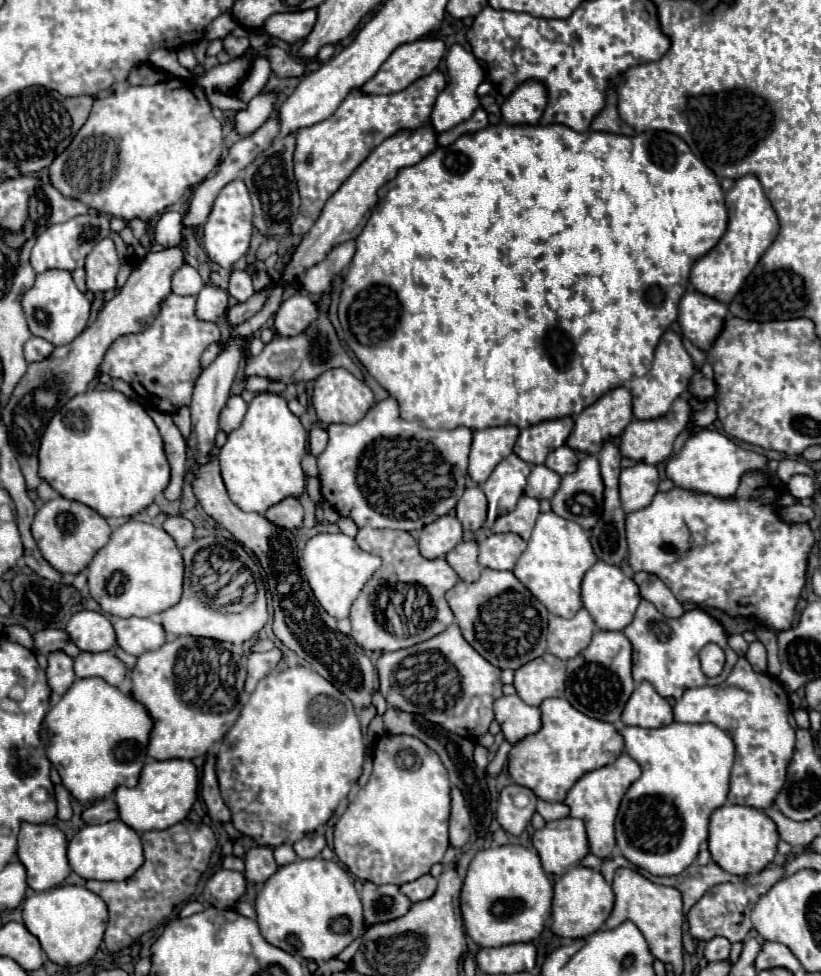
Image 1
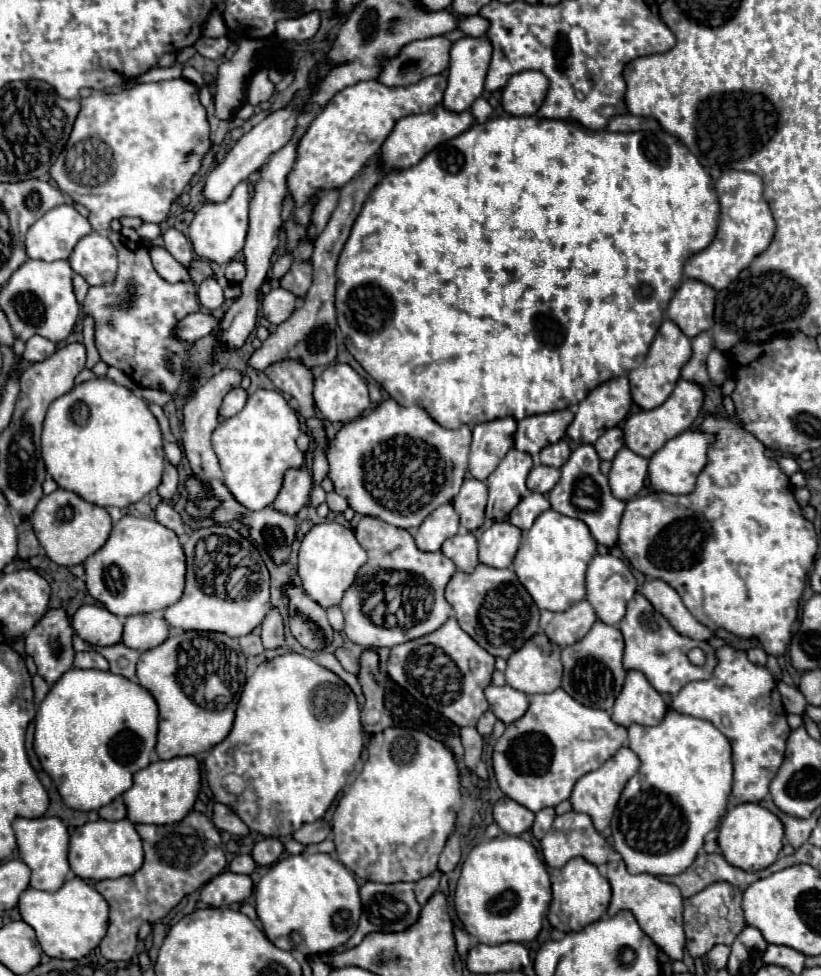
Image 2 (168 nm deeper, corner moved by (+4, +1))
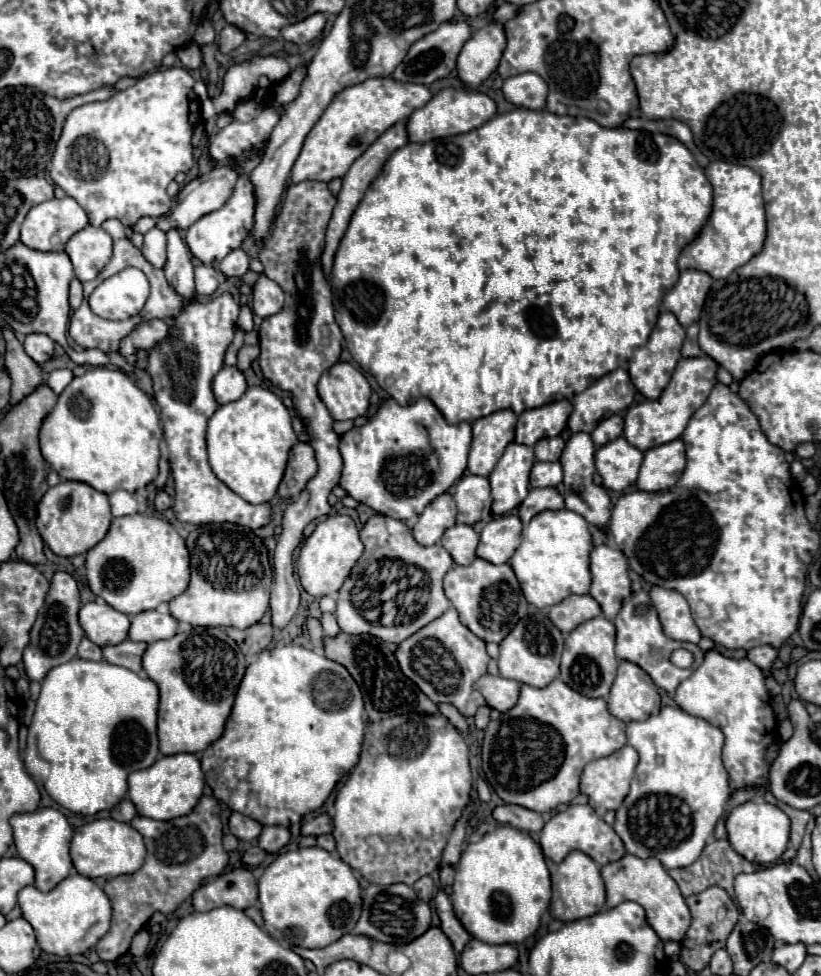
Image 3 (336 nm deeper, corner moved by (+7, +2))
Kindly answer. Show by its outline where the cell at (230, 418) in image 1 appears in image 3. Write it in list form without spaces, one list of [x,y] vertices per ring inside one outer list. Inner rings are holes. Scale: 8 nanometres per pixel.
[[[224,365],[216,377],[214,377],[214,383],[212,383],[212,389],[214,389],[214,397],[220,405],[224,403],[232,403],[232,401],[238,401],[242,397],[242,393],[246,391],[246,379],[244,379],[244,373],[234,365],[234,367],[228,367]]]

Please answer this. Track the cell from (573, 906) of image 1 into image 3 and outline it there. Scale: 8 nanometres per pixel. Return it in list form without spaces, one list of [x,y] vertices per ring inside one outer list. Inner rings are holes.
[[[572,851],[566,855],[566,859],[562,863],[556,864],[549,859],[546,862],[551,875],[551,898],[553,898],[551,900],[551,914],[553,918],[566,923],[600,913],[606,907],[606,891],[604,891],[600,867],[586,853]]]

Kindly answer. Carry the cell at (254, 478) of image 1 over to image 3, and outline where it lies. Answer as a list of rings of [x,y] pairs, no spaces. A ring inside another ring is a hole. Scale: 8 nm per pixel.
[[[248,387],[238,401],[220,405],[208,419],[206,443],[216,477],[242,499],[256,505],[266,503],[276,495],[288,453],[298,443],[298,435],[294,433],[292,417],[278,395],[264,387]]]

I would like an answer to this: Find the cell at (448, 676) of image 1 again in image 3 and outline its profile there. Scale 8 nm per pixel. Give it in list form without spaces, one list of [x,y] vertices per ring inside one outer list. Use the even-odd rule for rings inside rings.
[[[454,607],[402,641],[396,649],[396,659],[402,673],[412,679],[434,703],[452,703],[464,717],[474,717],[476,709],[486,705],[474,683],[486,673],[490,657],[486,653],[484,641],[460,623],[458,611]]]

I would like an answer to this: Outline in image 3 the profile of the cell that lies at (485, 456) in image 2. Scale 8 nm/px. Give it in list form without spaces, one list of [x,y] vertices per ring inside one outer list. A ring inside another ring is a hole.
[[[510,409],[480,417],[472,423],[474,439],[468,455],[468,471],[474,475],[488,475],[498,459],[502,457],[506,445],[514,439],[516,413]]]

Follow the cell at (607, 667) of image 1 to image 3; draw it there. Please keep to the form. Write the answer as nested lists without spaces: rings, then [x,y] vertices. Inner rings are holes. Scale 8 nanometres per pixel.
[[[598,615],[578,625],[578,629],[566,635],[562,665],[560,665],[560,679],[568,687],[572,687],[574,691],[586,697],[608,697],[616,677],[616,667],[618,667],[618,659],[614,655],[614,639],[616,639],[614,623],[608,621],[604,615]]]

